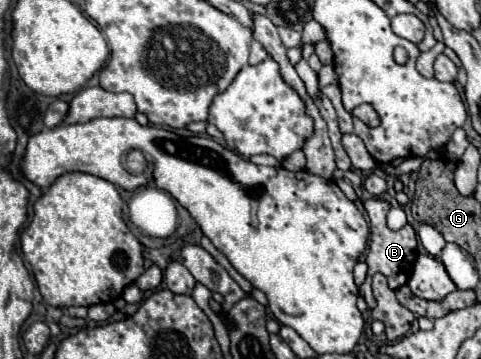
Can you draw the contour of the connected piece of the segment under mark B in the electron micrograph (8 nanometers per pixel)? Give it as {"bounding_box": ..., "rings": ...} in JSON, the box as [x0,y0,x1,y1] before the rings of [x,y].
{"bounding_box":[359,198,417,308],"rings":[[[369,198],[365,202],[365,210],[369,214],[369,226],[371,226],[371,244],[369,244],[369,254],[365,258],[365,262],[369,264],[369,272],[367,272],[367,278],[361,284],[359,292],[365,296],[367,306],[375,308],[375,298],[373,298],[373,292],[371,292],[371,278],[373,278],[373,274],[381,272],[387,278],[391,290],[397,290],[403,284],[407,284],[407,280],[411,276],[411,270],[413,270],[413,264],[417,260],[417,238],[415,238],[415,230],[413,230],[411,224],[405,224],[397,232],[387,226],[387,212],[389,212],[389,202],[387,200],[383,200],[383,198]]]}

